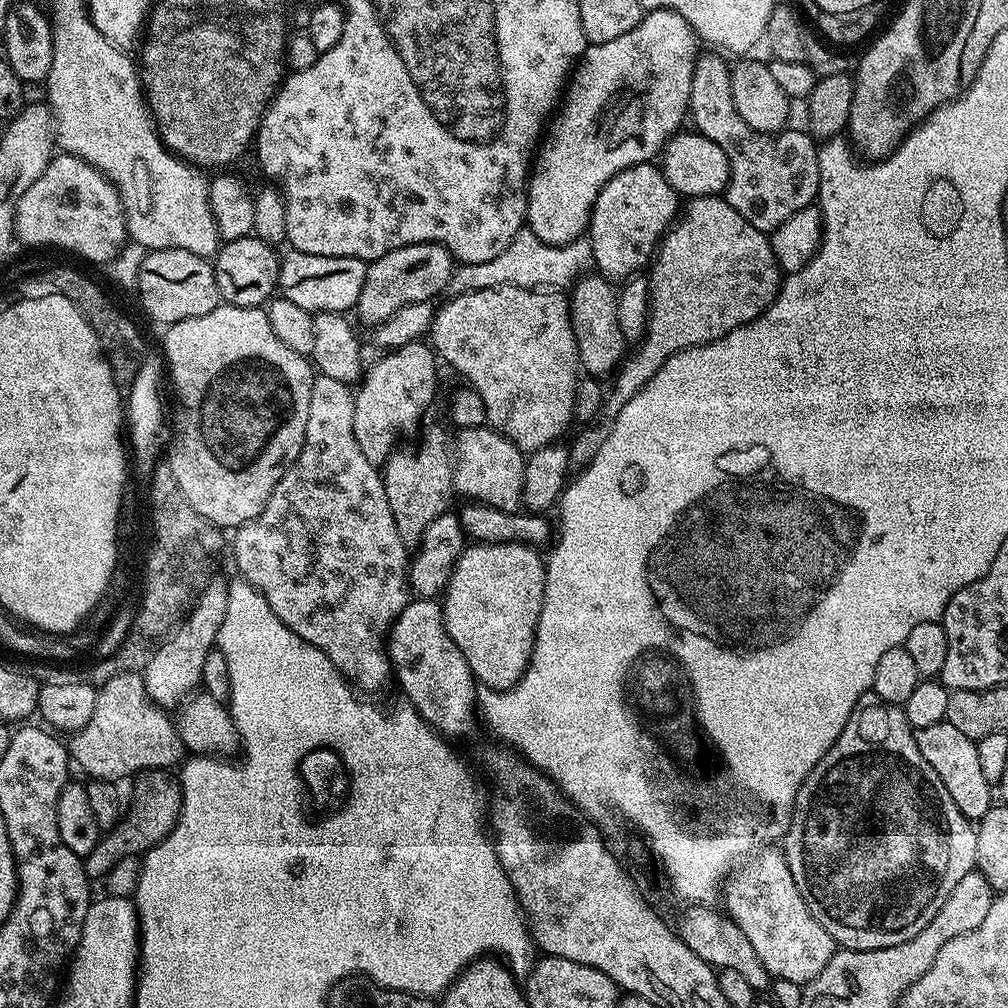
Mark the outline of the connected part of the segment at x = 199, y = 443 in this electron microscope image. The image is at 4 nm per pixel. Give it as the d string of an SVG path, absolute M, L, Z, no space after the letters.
M221 303L220 307L210 310L210 314L202 314L198 318L186 318L177 324L167 325L165 332L168 333L164 336L162 353L166 361L167 375L169 377L172 375L172 388L176 391L176 433L172 436L172 449L168 452L166 463L173 471L177 486L191 508L198 510L198 514L202 514L202 518L206 518L209 525L217 524L220 528L235 530L246 522L258 519L274 486L278 486L278 482L284 477L284 469L295 460L296 455L300 453L300 447L304 445L304 435L310 418L313 365L309 357L290 350L290 346L284 345L274 335L274 330L270 327L270 318L263 307L243 308Z

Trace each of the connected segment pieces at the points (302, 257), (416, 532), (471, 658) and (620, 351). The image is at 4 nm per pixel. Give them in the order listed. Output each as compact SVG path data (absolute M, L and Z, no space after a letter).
M295 250L289 251L289 253L289 256L285 255L280 262L278 288L283 299L295 302L298 306L302 306L302 310L313 314L318 312L347 313L349 310L355 309L358 296L362 294L362 284L366 282L366 274L368 273L368 264L365 261L349 256L319 256L318 254L306 254Z
M432 428L428 433L425 434L424 437L420 440L420 445L417 446L416 449L412 448L403 448L403 446L397 447L395 450L388 453L388 459L384 461L382 465L382 475L384 477L384 493L386 494L386 498L390 502L390 514L394 514L394 526L398 530L398 534L401 539L404 540L405 545L415 546L420 543L420 536L424 533L426 526L430 524L434 520L434 518L438 518L443 512L449 511L450 505L448 505L448 499L451 496L454 496L454 489L452 487L452 470L454 467L454 452L450 447L450 440L448 444L448 436L443 432L440 428Z
M505 540L501 544L482 544L472 542L465 547L460 556L456 559L456 564L452 567L452 573L448 578L448 586L442 593L442 607L444 610L444 625L450 634L450 638L454 642L454 646L458 646L458 650L462 650L462 658L466 658L466 662L470 666L473 677L483 687L486 688L512 688L524 676L525 670L532 658L532 646L536 642L536 627L538 626L538 618L542 610L542 602L544 601L544 569L546 560L543 555L539 556L537 549L530 544L519 544L514 540Z
M585 274L571 285L568 309L583 371L589 376L608 378L625 359L626 341L618 326L617 289L611 288L608 285L611 283L603 275L592 275Z

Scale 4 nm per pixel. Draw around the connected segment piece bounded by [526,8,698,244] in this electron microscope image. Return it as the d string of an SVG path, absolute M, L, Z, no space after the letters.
M653 8L642 17L638 22L638 26L634 26L634 30L630 30L618 38L613 38L611 42L602 42L601 44L585 47L584 54L580 57L566 85L562 103L559 105L555 115L551 117L542 139L539 141L538 151L535 153L530 165L526 224L534 234L538 234L538 238L542 238L542 242L547 244L569 244L571 240L576 240L578 237L585 235L588 220L592 217L592 207L602 190L602 186L606 186L606 182L610 182L610 178L614 178L614 174L618 174L635 164L647 164L653 158L659 157L665 142L671 136L676 135L678 129L683 125L680 124L683 120L685 123L686 117L689 115L688 103L690 102L692 74L698 67L696 36L698 36L697 29L688 24L686 18L682 18L682 14L672 12L669 8Z

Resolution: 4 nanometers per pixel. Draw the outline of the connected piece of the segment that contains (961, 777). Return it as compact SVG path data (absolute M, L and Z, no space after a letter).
M946 722L915 729L914 735L922 758L926 758L926 762L930 762L930 770L934 770L938 778L942 778L942 786L950 790L950 798L954 798L960 813L968 820L980 821L988 809L993 807L994 788L982 774L982 766L978 763L977 741Z

